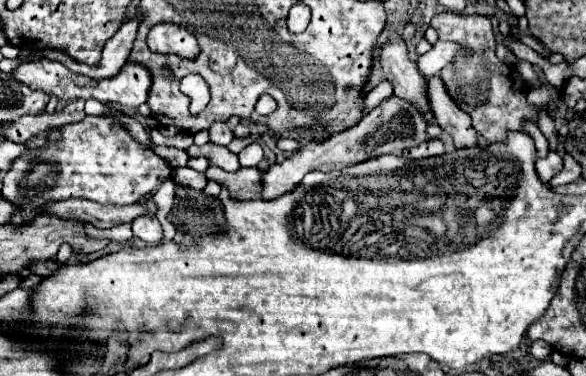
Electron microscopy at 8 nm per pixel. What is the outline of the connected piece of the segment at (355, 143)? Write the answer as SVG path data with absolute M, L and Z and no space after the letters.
M392 95L392 97L384 99L378 107L374 107L358 125L330 137L324 143L314 143L312 141L312 143L304 145L300 151L292 153L282 163L270 165L270 169L266 173L262 173L262 177L260 177L260 183L262 183L260 197L262 199L272 199L272 197L280 197L280 195L292 191L308 171L346 169L346 167L352 167L360 161L380 157L384 153L402 155L404 149L416 147L416 145L428 141L426 127L428 127L428 123L424 121L422 113L414 105L410 105L410 103L402 101L400 97Z

